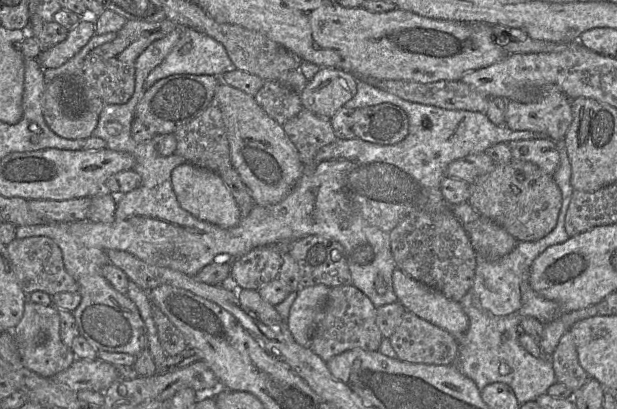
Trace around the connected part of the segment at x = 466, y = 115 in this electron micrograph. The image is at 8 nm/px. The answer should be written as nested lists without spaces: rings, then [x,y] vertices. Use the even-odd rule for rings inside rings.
[[[358,80],[356,95],[344,107],[355,110],[383,103],[396,105],[408,116],[409,133],[407,137],[394,145],[378,145],[359,138],[337,139],[322,147],[312,163],[304,165],[300,179],[282,201],[267,206],[255,204],[251,212],[242,217],[236,226],[223,228],[195,218],[180,206],[172,187],[171,173],[175,167],[186,163],[183,157],[176,154],[168,157],[161,156],[156,149],[157,137],[145,143],[133,139],[131,125],[135,117],[136,105],[142,95],[143,93],[136,93],[135,97],[132,96],[127,104],[105,105],[92,133],[94,137],[104,139],[107,142],[107,148],[131,154],[135,159],[133,170],[141,176],[141,183],[136,189],[122,195],[115,195],[117,196],[115,220],[112,223],[97,223],[85,218],[70,222],[16,226],[16,238],[46,236],[54,240],[60,247],[64,266],[77,281],[78,292],[81,294],[79,306],[72,311],[79,334],[97,351],[127,353],[135,357],[148,347],[147,328],[136,305],[126,295],[116,291],[103,276],[103,267],[110,263],[107,256],[109,250],[125,251],[148,264],[166,267],[189,276],[196,276],[219,255],[230,255],[237,259],[255,248],[277,246],[277,244],[293,242],[308,235],[320,235],[341,243],[348,258],[352,285],[362,291],[378,308],[398,301],[393,284],[393,272],[397,266],[391,250],[391,232],[412,213],[435,212],[445,207],[451,207],[445,201],[441,191],[441,181],[445,177],[448,165],[467,155],[485,152],[498,143],[536,139],[541,136],[532,131],[514,131],[504,125],[497,126],[481,112],[446,110],[436,106],[409,102]],[[364,244],[373,248],[375,257],[371,263],[361,265],[353,260],[352,254],[358,246]],[[378,275],[382,275],[387,284],[387,291],[383,295],[379,295],[375,289],[375,279]]]

